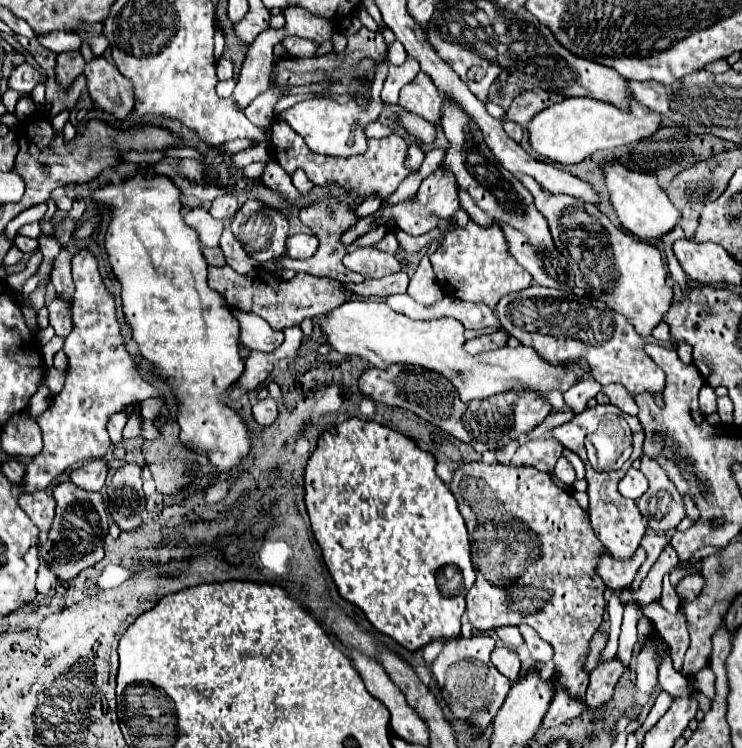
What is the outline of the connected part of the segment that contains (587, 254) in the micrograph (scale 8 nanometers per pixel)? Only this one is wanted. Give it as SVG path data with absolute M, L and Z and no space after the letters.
M523 175L521 181L533 193L537 209L547 217L555 245L573 269L577 289L589 299L603 301L615 313L625 315L637 333L647 339L673 303L673 289L667 285L667 271L659 249L621 231L593 203L569 195L543 195L531 177Z

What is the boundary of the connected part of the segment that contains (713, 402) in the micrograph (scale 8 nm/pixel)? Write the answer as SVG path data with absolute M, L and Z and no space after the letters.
M703 383L701 391L699 391L699 407L701 407L703 415L717 411L717 395L713 391L713 387L707 383Z

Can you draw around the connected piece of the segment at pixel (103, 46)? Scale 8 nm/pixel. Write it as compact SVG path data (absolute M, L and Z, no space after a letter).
M99 35L88 40L88 45L95 56L102 55L109 47L109 42L106 37Z

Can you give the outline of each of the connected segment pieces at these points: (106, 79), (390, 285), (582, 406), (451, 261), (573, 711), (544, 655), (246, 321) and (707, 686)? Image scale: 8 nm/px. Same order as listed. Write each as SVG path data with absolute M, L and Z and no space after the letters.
M95 57L85 67L87 89L93 101L93 107L101 113L109 113L115 121L123 123L135 107L133 83L123 77L111 61Z
M391 273L381 279L365 279L363 283L347 283L345 289L353 293L357 299L367 299L367 297L387 297L393 293L405 293L409 285L409 277L405 273Z
M585 379L575 383L569 391L563 393L565 405L569 407L571 413L583 413L587 409L587 401L593 399L601 391L601 385L595 379Z
M469 221L465 229L453 227L447 231L439 249L431 253L429 259L445 293L453 293L465 301L481 301L489 307L495 307L503 295L521 291L533 283L531 275L521 265L517 265L513 257L509 257L507 241L499 227L483 229L473 221Z
M565 691L561 693L555 693L545 717L543 717L543 723L541 727L543 729L551 729L551 727L557 727L577 715L581 715L581 711L585 709L583 701L577 701L577 699L571 699Z
M519 625L519 631L521 631L521 635L523 635L525 643L527 643L527 649L529 649L531 657L533 657L537 663L541 663L541 661L551 661L551 657L553 657L553 647L551 647L547 641L543 641L533 627L529 627L529 625Z
M231 307L231 313L235 315L235 319L239 323L239 341L247 349L257 349L257 351L269 353L283 343L283 333L273 331L265 319L257 317L253 313L239 311L235 307Z
M709 667L701 669L701 671L695 675L693 685L695 685L695 689L699 689L707 699L713 699L713 697L715 697L715 675L713 675L713 671L711 671Z

